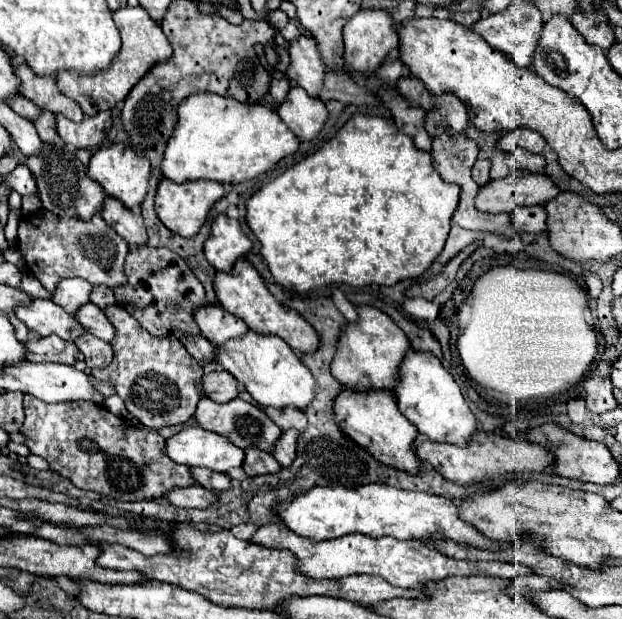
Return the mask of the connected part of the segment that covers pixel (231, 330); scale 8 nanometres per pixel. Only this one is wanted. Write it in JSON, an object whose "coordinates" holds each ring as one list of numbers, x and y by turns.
{"coordinates":[[206,304,198,310,194,310,194,320,196,320,202,336,206,336,216,346,222,344,224,340,236,338,236,336,244,334,244,330,248,330,248,326,240,318,234,318,222,306,212,306,212,304]]}

